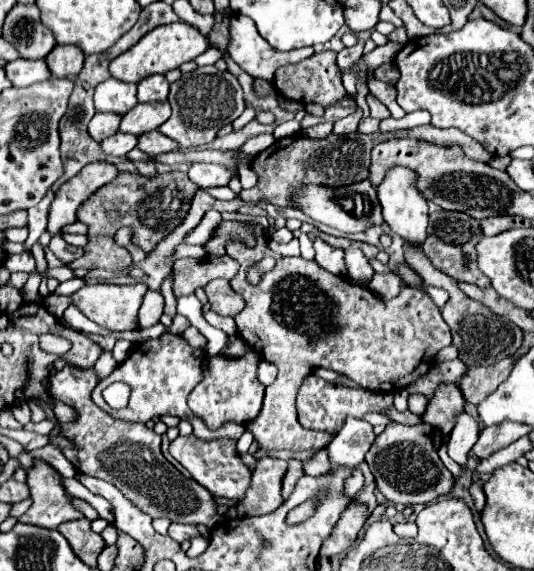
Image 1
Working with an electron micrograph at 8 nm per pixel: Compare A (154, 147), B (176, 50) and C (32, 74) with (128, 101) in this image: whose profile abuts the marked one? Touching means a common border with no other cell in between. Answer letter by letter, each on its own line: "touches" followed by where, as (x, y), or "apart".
A: apart
B: touches (124, 81)
C: apart

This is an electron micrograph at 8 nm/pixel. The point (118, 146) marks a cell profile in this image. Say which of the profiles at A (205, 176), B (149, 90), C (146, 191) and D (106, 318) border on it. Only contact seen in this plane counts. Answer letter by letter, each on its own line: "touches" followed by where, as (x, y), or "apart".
A: apart
B: apart
C: apart
D: apart

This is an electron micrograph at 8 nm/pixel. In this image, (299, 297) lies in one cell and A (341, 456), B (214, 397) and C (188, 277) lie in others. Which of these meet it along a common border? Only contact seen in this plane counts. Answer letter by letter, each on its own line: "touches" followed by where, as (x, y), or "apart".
A: touches (331, 440)
B: touches (261, 407)
C: touches (237, 263)

